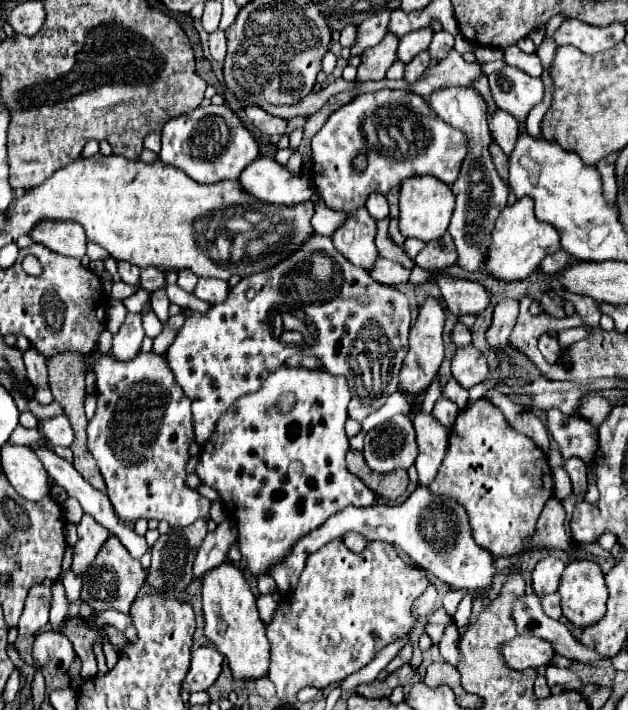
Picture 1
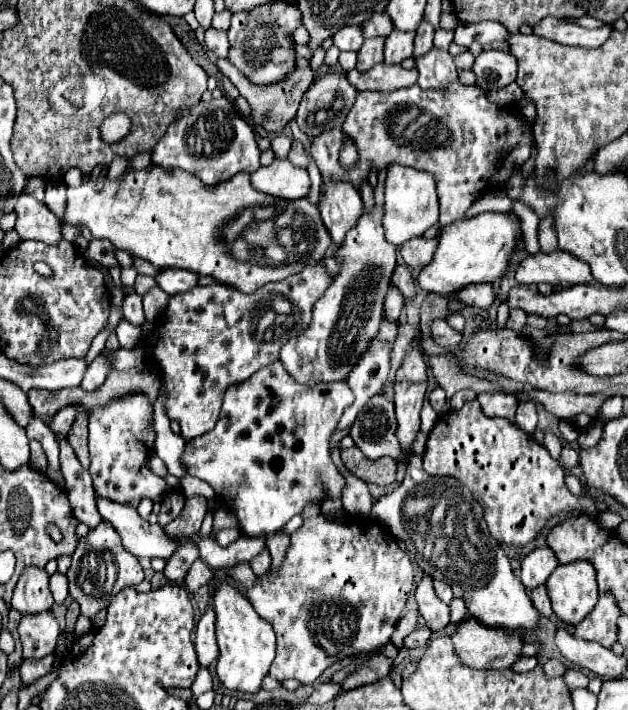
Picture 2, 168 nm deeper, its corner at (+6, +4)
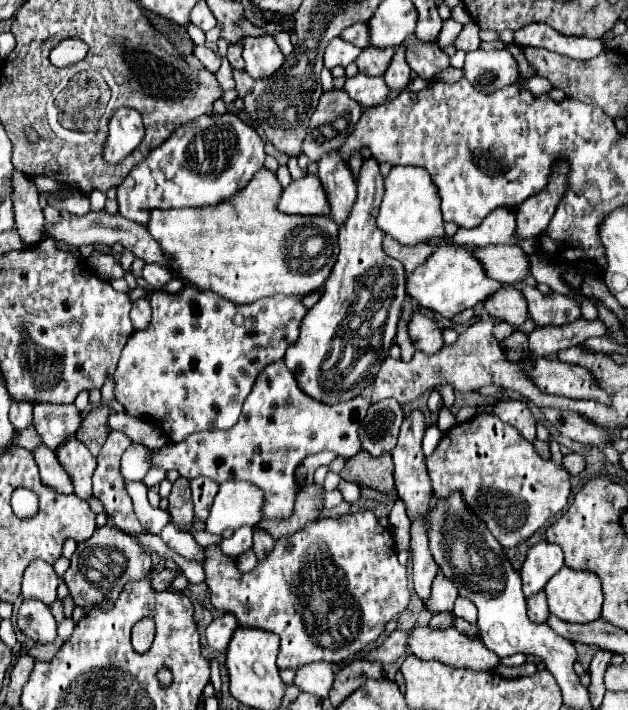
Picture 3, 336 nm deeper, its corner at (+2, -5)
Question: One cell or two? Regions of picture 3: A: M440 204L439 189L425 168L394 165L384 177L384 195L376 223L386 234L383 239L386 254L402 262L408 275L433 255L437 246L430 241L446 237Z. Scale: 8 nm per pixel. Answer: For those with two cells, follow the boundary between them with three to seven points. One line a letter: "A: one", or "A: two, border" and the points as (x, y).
A: two, border (386, 235), (388, 234), (398, 242), (410, 246), (416, 246), (419, 243), (429, 243)

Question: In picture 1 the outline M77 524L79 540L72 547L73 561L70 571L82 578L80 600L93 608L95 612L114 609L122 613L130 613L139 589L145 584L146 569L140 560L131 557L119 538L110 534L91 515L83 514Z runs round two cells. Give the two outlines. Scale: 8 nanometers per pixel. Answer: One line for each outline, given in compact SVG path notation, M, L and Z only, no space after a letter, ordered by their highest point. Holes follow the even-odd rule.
M83 514L82 517L77 524L79 540L72 547L73 561L70 567L77 578L82 578L87 573L110 536L110 531L91 515Z
M110 534L103 549L99 551L95 561L82 576L82 588L80 600L93 608L95 612L114 609L122 613L130 613L131 606L136 600L139 589L145 584L146 569L142 567L140 560L131 557L119 538Z

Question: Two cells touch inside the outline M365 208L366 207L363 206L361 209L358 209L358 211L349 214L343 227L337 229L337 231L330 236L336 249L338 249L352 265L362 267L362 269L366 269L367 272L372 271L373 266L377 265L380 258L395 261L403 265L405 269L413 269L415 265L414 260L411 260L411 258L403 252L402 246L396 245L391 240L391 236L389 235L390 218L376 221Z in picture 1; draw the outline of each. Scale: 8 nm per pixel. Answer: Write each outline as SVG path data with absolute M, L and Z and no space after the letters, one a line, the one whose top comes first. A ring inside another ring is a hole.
M363 206L349 214L343 227L337 229L330 237L336 249L352 265L362 267L369 272L380 259L377 245L375 245L378 221L371 217L365 208Z
M390 218L382 219L377 222L377 233L375 236L375 245L377 245L380 258L395 261L403 265L405 269L413 269L414 260L403 252L402 246L396 245L389 235Z

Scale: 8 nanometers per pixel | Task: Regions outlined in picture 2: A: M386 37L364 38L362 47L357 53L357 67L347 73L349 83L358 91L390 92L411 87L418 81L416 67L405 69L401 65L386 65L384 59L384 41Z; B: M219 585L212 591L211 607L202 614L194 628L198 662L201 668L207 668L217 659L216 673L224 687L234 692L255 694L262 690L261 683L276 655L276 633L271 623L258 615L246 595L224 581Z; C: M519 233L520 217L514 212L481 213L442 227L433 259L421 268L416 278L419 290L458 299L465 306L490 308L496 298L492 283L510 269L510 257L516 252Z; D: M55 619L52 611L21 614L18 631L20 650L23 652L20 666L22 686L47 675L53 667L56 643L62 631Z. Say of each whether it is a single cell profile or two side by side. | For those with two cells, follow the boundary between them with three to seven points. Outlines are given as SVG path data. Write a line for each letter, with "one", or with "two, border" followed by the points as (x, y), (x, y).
A: two, border (382, 62), (378, 62), (363, 71), (356, 68)
B: two, border (210, 607), (215, 615), (215, 639), (218, 646), (217, 658)
C: two, border (491, 284), (489, 282), (469, 284), (455, 297)
D: two, border (55, 652), (39, 658), (22, 658)

